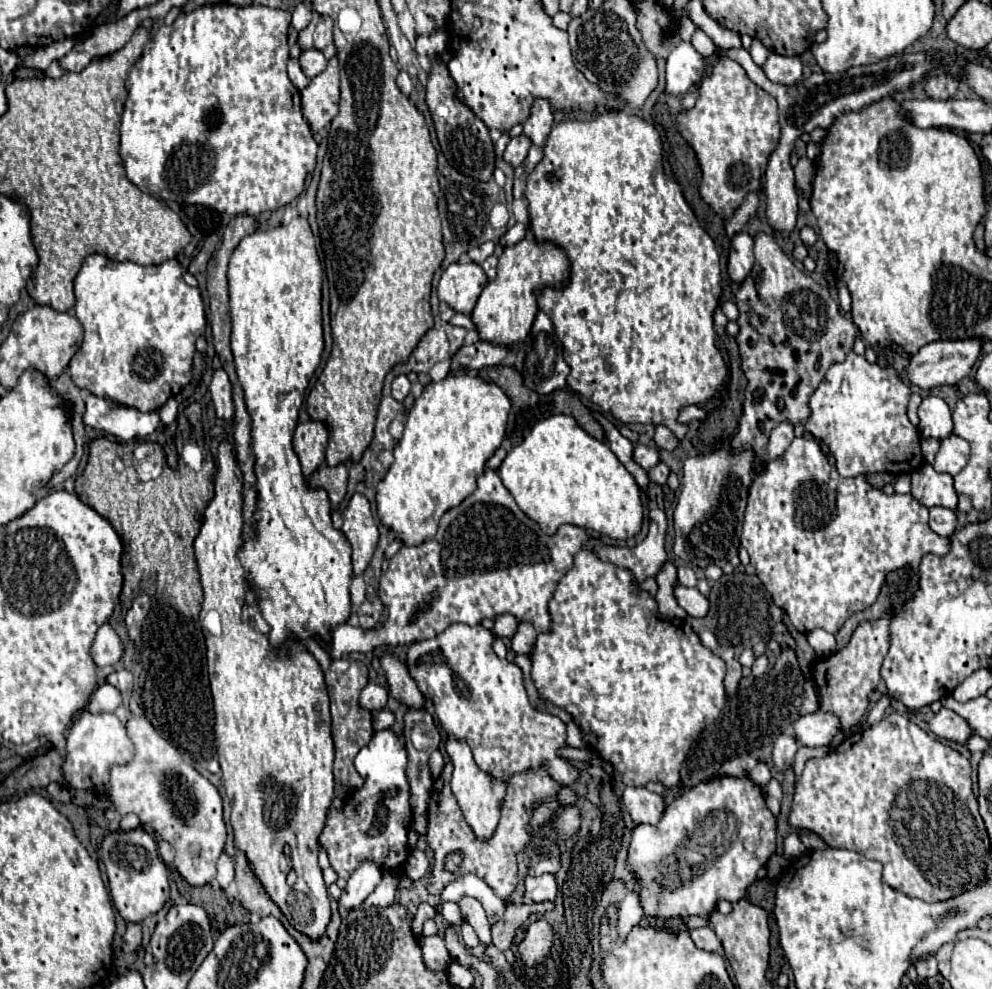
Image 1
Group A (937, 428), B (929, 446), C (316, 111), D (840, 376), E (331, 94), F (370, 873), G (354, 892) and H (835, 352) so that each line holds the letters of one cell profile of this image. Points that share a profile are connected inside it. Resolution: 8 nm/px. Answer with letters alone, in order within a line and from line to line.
A
B
C E
D
F G
H

